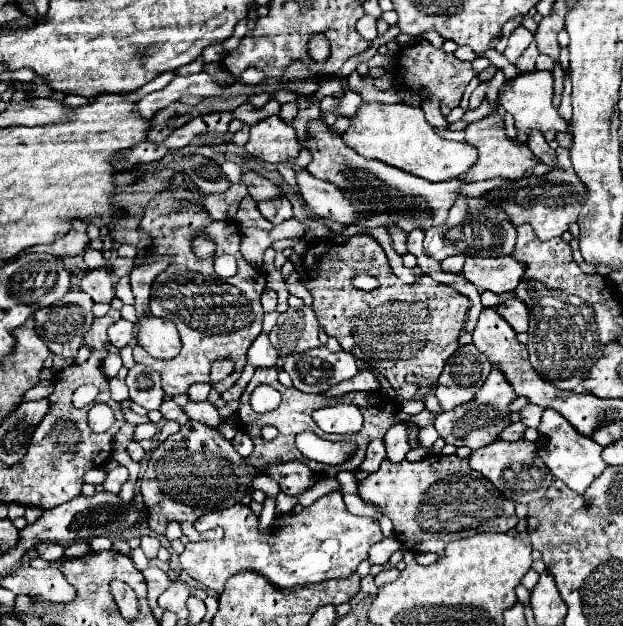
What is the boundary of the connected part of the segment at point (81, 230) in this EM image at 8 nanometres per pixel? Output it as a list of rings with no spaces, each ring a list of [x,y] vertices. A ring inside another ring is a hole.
[[[75,220],[73,222],[73,228],[71,228],[71,232],[67,232],[63,238],[59,238],[59,240],[55,240],[53,244],[46,245],[36,245],[26,249],[25,251],[18,254],[18,256],[26,253],[26,252],[39,252],[39,253],[47,253],[53,254],[53,256],[77,256],[77,254],[81,254],[85,248],[89,246],[89,236],[87,236],[87,224],[85,222],[81,222],[81,220]]]

